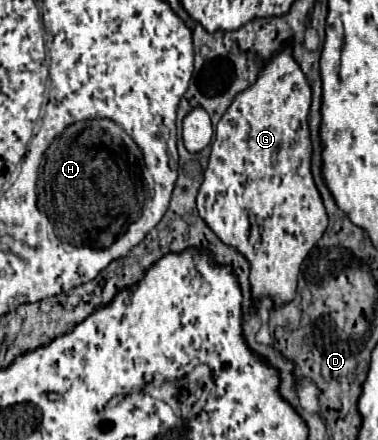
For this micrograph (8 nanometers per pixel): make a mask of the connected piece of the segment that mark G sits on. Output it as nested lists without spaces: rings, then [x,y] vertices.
[[[285,43],[281,51],[277,51],[261,69],[257,81],[253,85],[249,85],[247,89],[243,89],[241,93],[235,95],[233,103],[227,107],[225,115],[221,117],[221,121],[217,123],[215,129],[215,141],[211,145],[211,157],[209,157],[209,165],[205,171],[205,179],[201,183],[199,195],[197,195],[197,209],[199,215],[205,219],[205,223],[211,227],[211,231],[225,243],[235,247],[239,253],[243,253],[249,263],[251,263],[251,291],[253,297],[271,297],[275,305],[283,305],[289,303],[295,297],[295,289],[297,289],[297,275],[299,275],[299,267],[303,263],[303,259],[307,257],[307,253],[313,249],[313,245],[317,243],[317,239],[321,239],[325,227],[327,227],[327,213],[321,201],[321,195],[313,183],[313,175],[311,175],[311,139],[309,139],[309,125],[307,125],[307,115],[309,115],[309,105],[311,105],[311,87],[301,71],[301,67],[295,63],[293,55],[291,55],[291,45]]]

